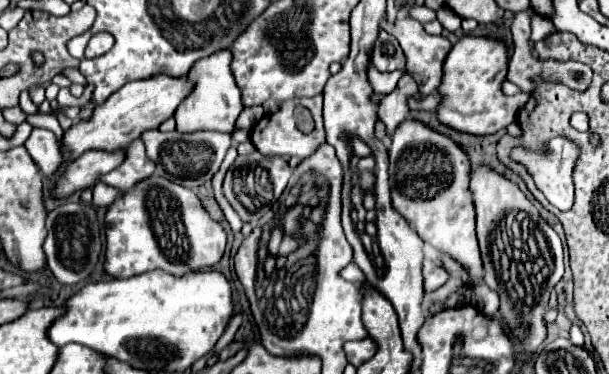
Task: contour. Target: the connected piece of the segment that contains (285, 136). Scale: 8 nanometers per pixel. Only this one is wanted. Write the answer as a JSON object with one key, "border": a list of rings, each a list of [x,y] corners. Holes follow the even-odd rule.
{"border":[[[322,94],[318,96],[312,96],[312,98],[294,98],[294,100],[286,100],[286,102],[280,102],[280,108],[272,114],[266,114],[254,128],[252,128],[252,142],[254,146],[264,154],[264,156],[298,156],[298,158],[308,158],[312,156],[320,144],[326,142],[326,132],[324,132],[324,124],[322,124]],[[294,106],[306,106],[314,120],[316,120],[316,128],[310,132],[310,134],[302,134],[298,128],[296,128],[296,122],[294,122]]]}

